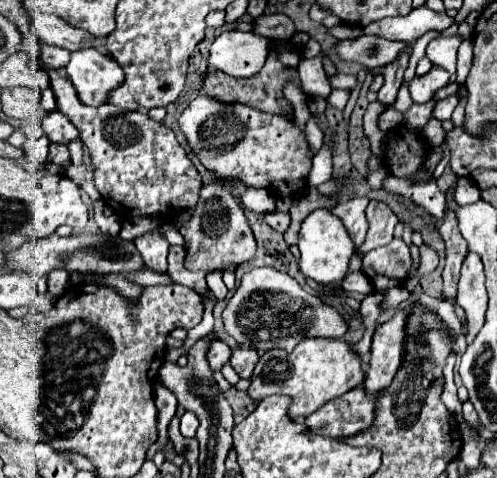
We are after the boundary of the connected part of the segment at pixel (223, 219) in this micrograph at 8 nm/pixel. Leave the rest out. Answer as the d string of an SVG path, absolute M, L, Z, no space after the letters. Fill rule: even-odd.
M224 181L204 185L190 221L180 227L180 233L186 243L186 263L184 263L186 269L204 271L204 273L224 271L228 267L238 267L240 263L246 263L254 257L256 253L254 235L230 187L242 187L242 185L224 183Z

